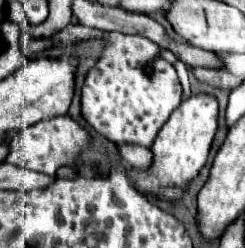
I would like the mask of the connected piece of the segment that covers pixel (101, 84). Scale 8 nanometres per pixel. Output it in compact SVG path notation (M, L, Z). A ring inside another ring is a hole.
M70 23L56 31L50 39L32 39L28 47L32 53L42 53L52 47L68 47L88 39L104 39L106 49L98 63L86 73L82 85L80 113L84 121L110 141L126 141L144 147L152 145L160 125L164 125L182 101L182 85L176 69L164 59L156 59L156 47L152 41L142 35L102 33L100 29L92 29L82 23ZM146 61L154 61L154 73L150 77L142 71Z

